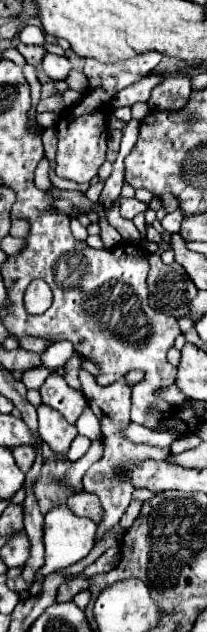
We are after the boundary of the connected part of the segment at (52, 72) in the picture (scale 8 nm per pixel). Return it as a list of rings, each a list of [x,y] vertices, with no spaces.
[[[50,52],[42,60],[42,68],[44,68],[44,72],[50,80],[66,80],[70,70],[72,70],[66,56],[56,56],[56,54],[50,54]]]

